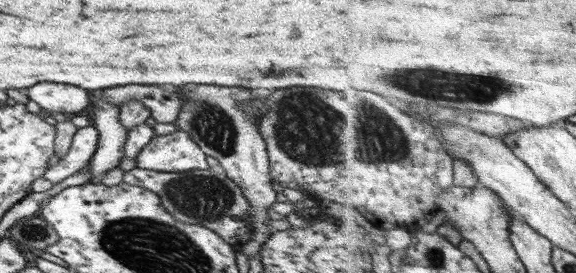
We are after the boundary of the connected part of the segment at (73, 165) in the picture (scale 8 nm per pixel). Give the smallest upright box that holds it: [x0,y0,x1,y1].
[42,125,97,185]

